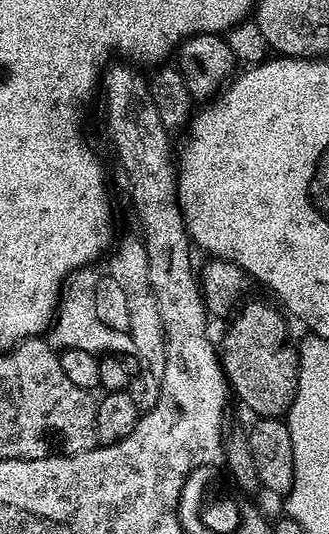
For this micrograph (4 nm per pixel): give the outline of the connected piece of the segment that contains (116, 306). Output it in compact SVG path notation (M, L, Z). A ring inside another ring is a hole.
M137 234L120 239L103 258L70 276L56 318L49 328L48 342L55 349L87 351L99 357L109 353L114 357L131 355L138 358L140 382L154 393L161 388L164 377L166 342L148 281L148 253Z

